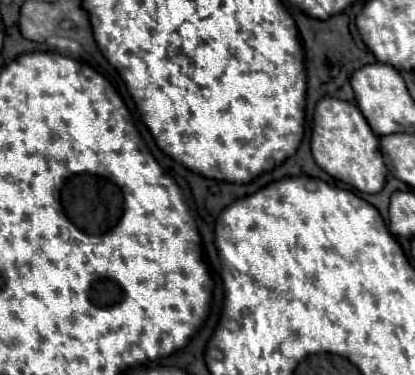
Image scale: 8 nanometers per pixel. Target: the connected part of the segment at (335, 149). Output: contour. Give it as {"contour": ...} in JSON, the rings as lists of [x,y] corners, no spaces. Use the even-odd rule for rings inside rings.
{"contour":[[[336,97],[320,99],[314,111],[310,147],[316,163],[334,179],[352,185],[360,193],[378,193],[384,187],[386,167],[380,153],[380,139],[372,133],[368,121],[354,103]]]}

